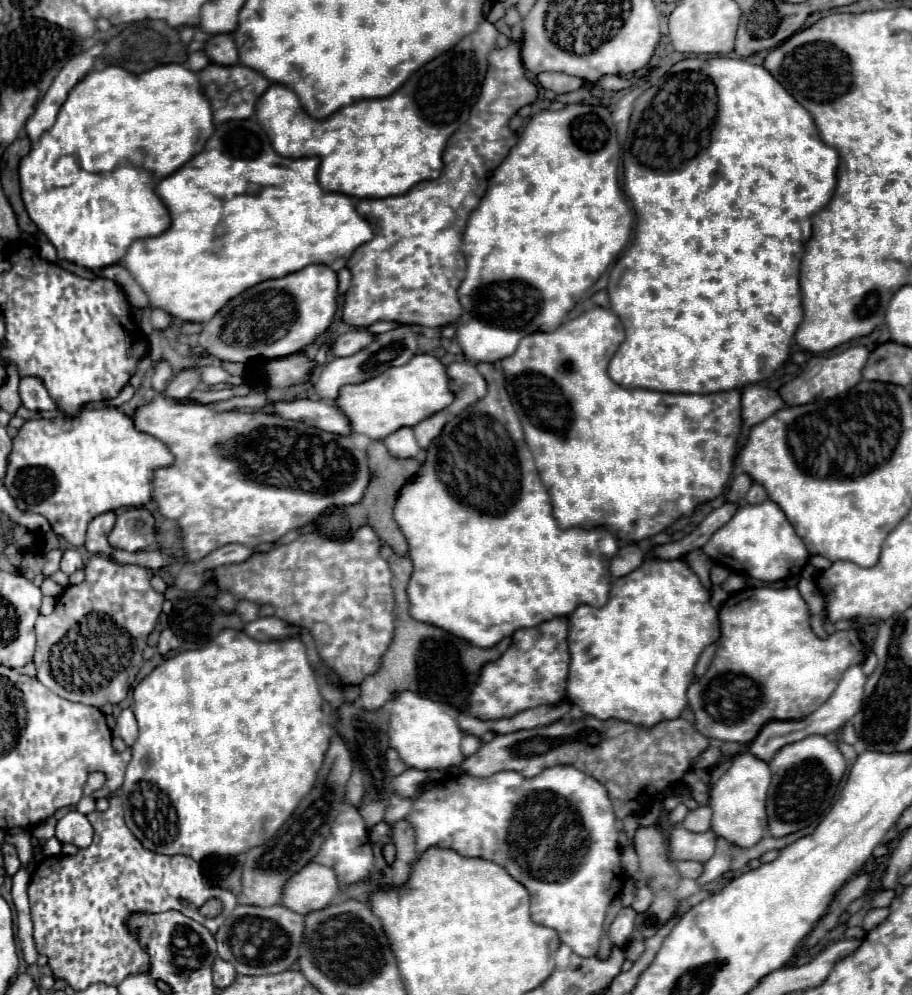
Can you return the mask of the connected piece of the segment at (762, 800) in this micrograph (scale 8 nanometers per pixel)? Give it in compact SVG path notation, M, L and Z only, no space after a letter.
M742 752L732 758L730 768L722 774L722 778L712 788L710 806L714 810L712 816L712 830L718 836L726 838L728 842L750 848L760 838L768 834L768 820L766 820L766 792L770 786L770 768L768 762L756 758L750 752Z

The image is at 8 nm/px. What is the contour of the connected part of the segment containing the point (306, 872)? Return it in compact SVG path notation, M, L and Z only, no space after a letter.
M308 862L284 884L280 904L298 914L308 914L328 906L338 892L340 886L332 870L328 870L328 866Z

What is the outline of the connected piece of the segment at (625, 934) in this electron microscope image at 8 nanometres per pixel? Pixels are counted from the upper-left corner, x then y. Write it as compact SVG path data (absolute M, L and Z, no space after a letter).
M622 908L616 916L616 920L612 922L610 926L610 942L618 948L624 948L628 942L630 942L630 934L632 934L632 928L634 928L634 918L636 918L636 912L632 908Z

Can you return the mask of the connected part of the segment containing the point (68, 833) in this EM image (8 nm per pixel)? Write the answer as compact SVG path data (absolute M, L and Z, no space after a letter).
M76 810L68 812L66 816L62 816L58 820L56 838L62 844L74 844L78 848L86 848L92 844L92 836L94 836L94 830L92 830L88 818Z

